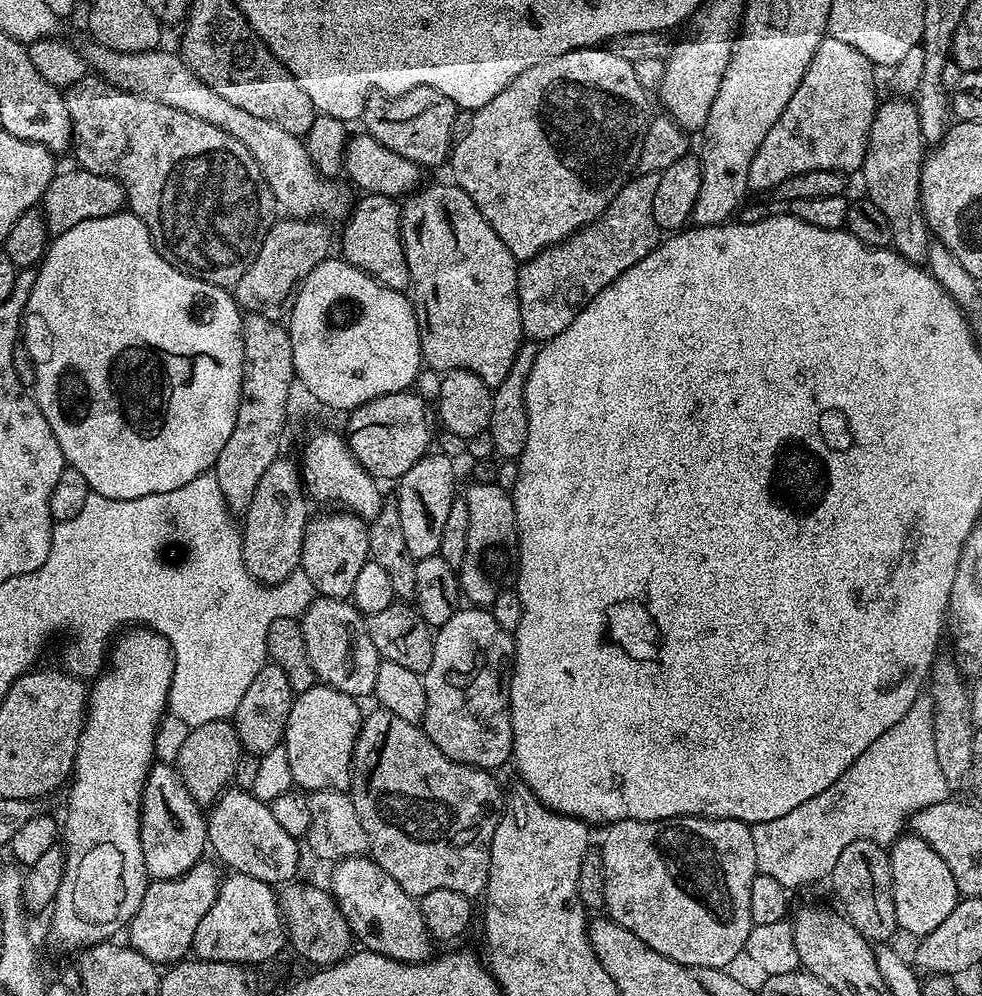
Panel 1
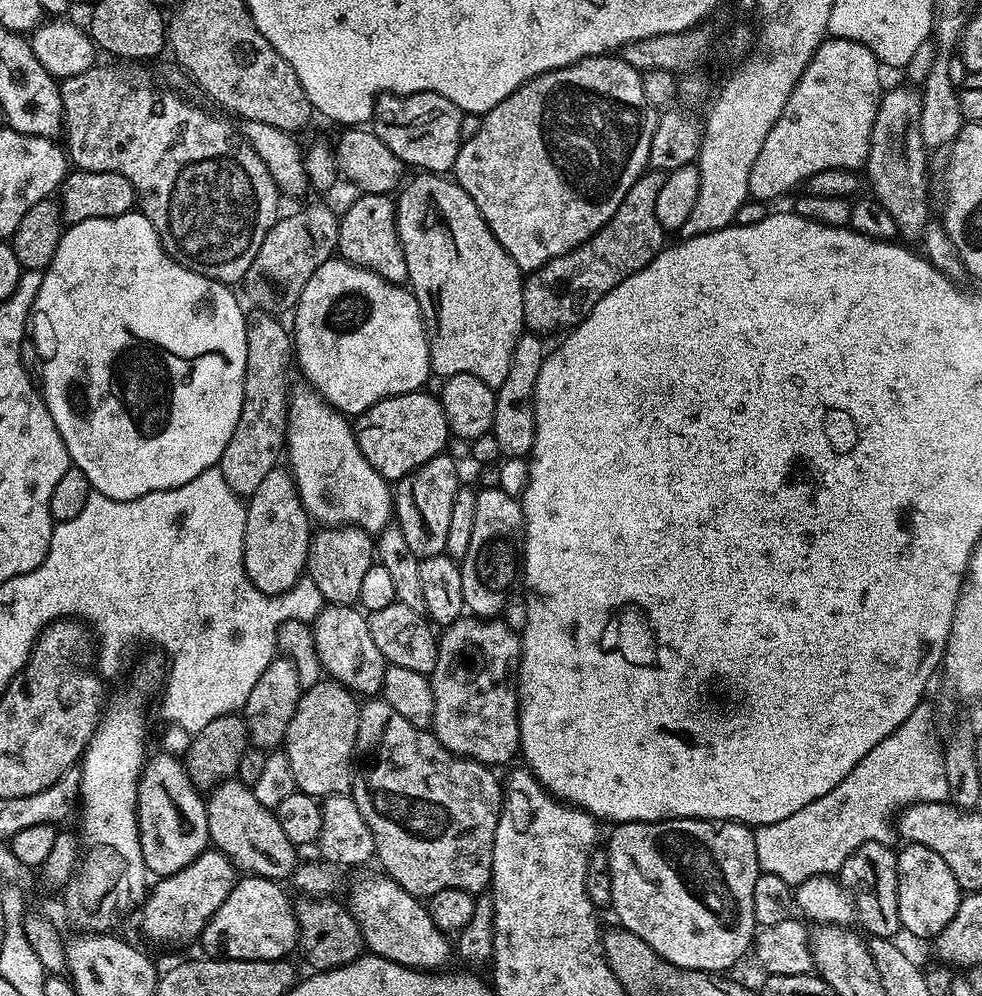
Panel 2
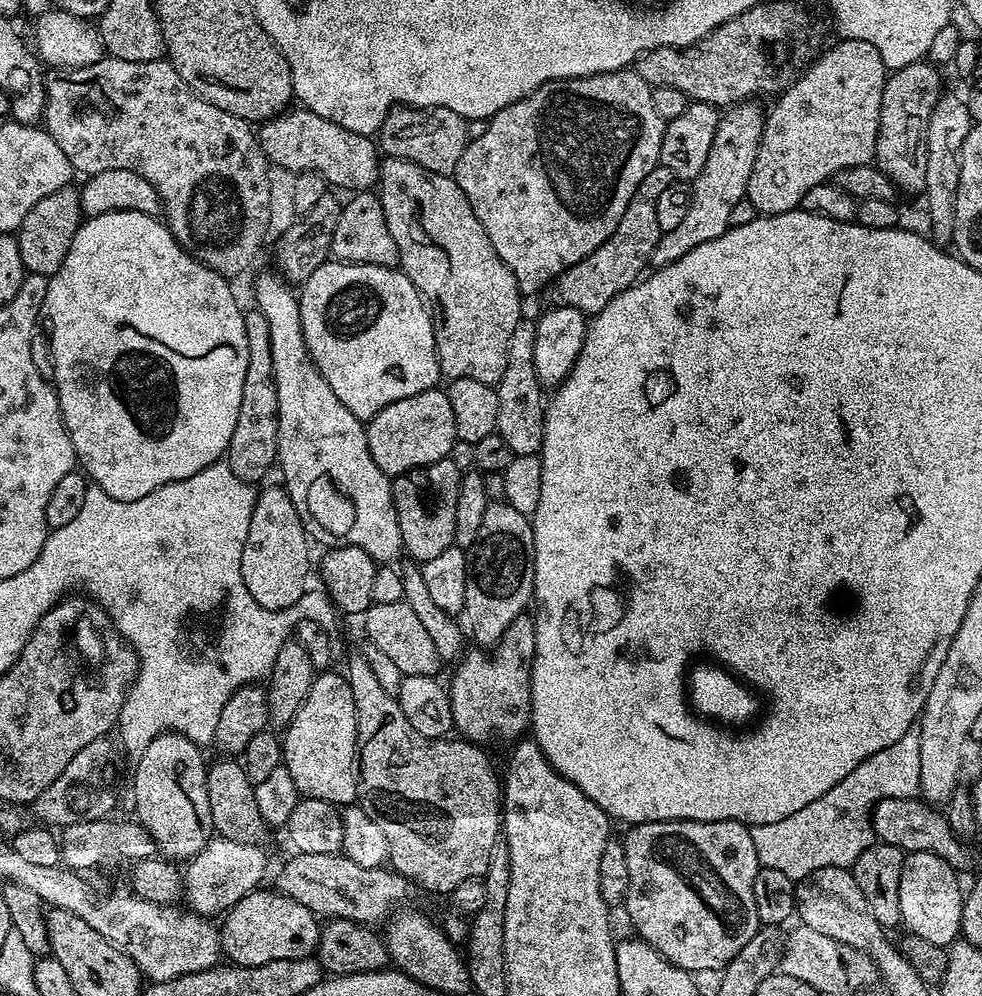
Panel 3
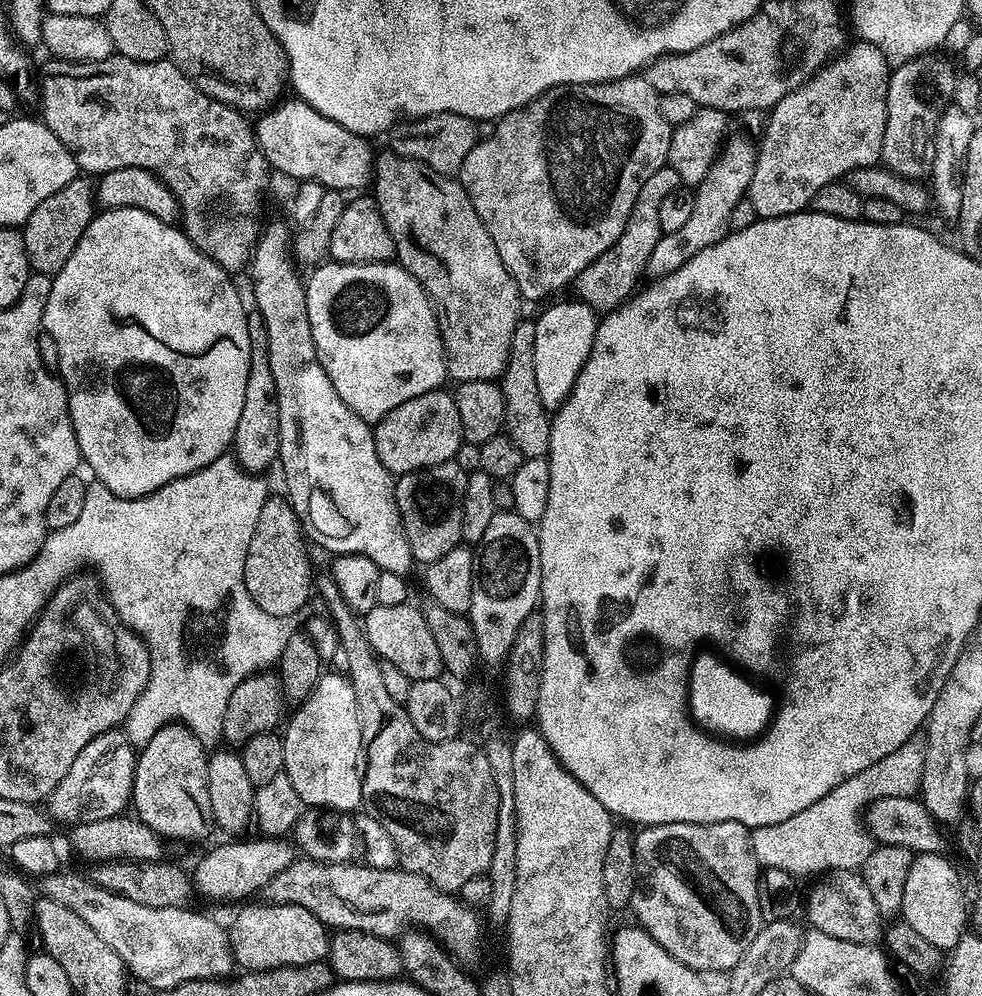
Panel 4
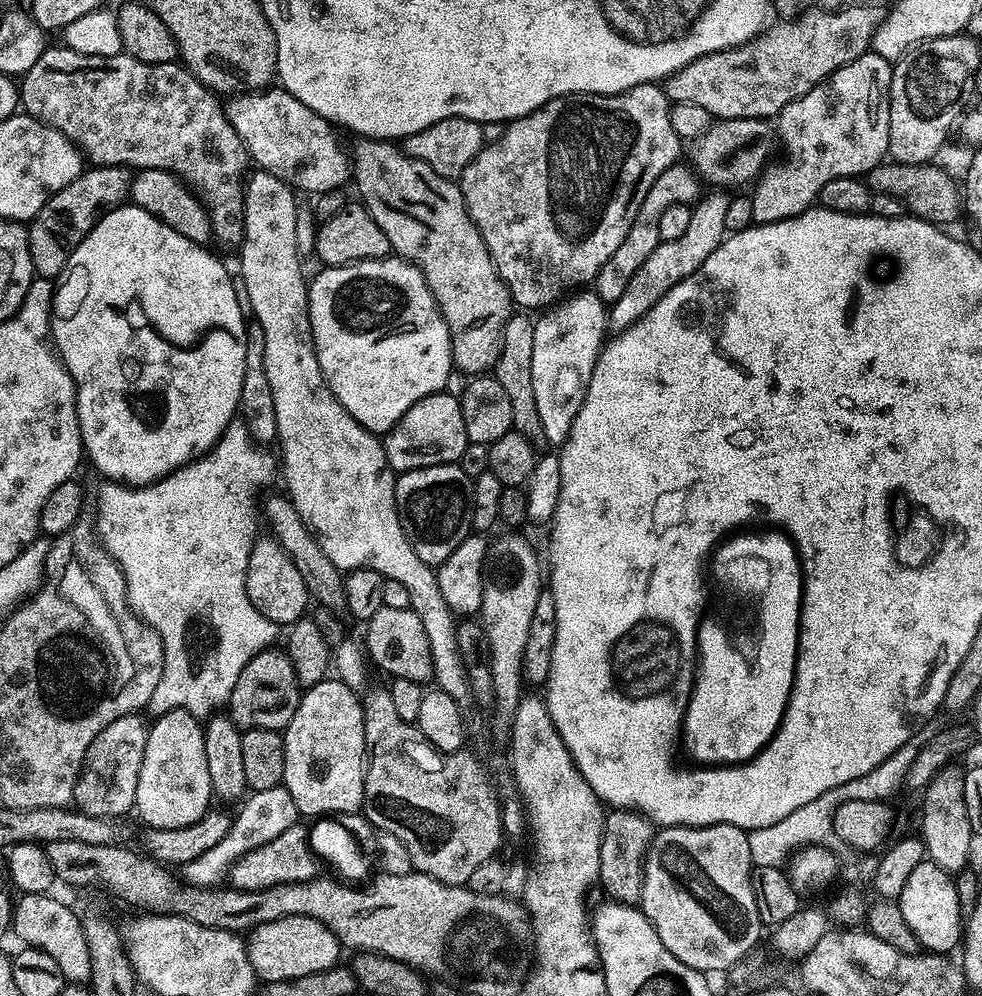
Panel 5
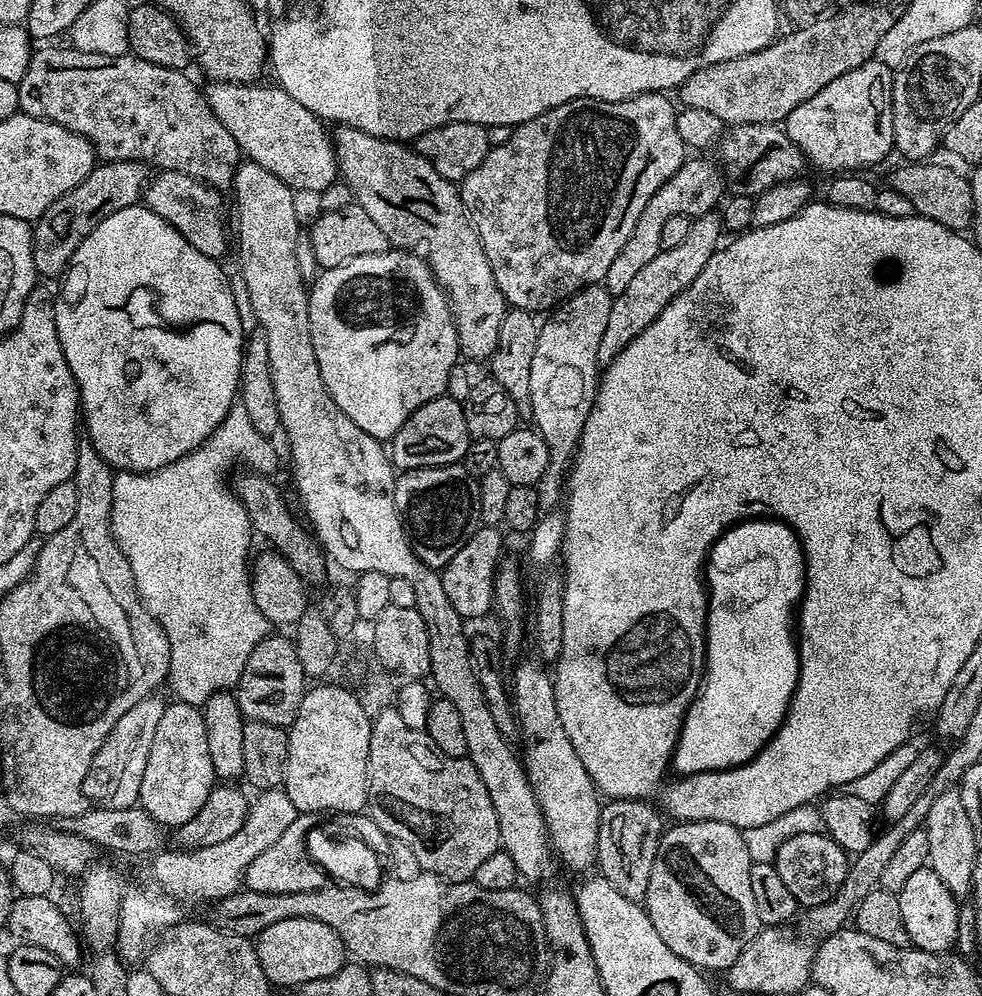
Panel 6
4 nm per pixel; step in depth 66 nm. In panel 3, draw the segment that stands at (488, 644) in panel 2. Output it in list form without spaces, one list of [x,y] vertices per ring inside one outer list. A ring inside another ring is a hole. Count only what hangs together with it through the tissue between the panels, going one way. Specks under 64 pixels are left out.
[[[531,615],[520,616],[504,634],[503,640],[491,649],[487,656],[485,649],[472,646],[461,655],[455,665],[456,673],[452,676],[452,684],[448,688],[448,698],[452,707],[452,722],[455,731],[463,739],[474,744],[504,744],[515,742],[529,731],[532,722],[532,659],[534,658],[534,634],[536,622]]]

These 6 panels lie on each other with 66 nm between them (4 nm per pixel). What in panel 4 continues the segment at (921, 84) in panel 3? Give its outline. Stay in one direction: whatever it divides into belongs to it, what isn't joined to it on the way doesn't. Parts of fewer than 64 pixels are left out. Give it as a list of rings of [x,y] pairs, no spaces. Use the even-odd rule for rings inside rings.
[[[940,54],[913,56],[904,64],[895,65],[888,78],[886,134],[880,159],[883,167],[912,179],[929,175],[934,162],[936,127],[956,96],[956,68],[946,57],[936,55]]]

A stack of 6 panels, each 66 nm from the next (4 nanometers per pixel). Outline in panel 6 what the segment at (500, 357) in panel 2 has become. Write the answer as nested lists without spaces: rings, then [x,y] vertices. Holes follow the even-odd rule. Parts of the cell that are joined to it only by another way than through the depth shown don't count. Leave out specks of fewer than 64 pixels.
[[[347,126],[337,127],[335,131],[331,137],[338,172],[343,183],[353,188],[355,203],[370,214],[371,220],[382,229],[382,234],[386,234],[393,249],[411,252],[428,263],[429,270],[448,298],[448,307],[456,321],[460,356],[468,360],[491,361],[498,346],[498,330],[504,321],[506,301],[502,290],[498,290],[498,282],[494,282],[494,270],[486,258],[486,250],[478,238],[476,227],[464,208],[459,187],[453,181],[442,178],[442,174],[438,174],[438,170],[434,170],[426,158],[399,140],[383,140]]]

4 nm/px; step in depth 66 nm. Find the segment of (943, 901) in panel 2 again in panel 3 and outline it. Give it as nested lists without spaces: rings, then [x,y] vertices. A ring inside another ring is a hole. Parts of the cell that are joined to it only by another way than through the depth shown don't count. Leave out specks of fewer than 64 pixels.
[[[910,852],[904,857],[902,882],[898,886],[898,902],[900,918],[911,935],[926,938],[926,942],[934,942],[948,946],[961,935],[960,923],[964,909],[965,889],[960,889],[957,869],[951,868],[938,854],[929,852]]]

